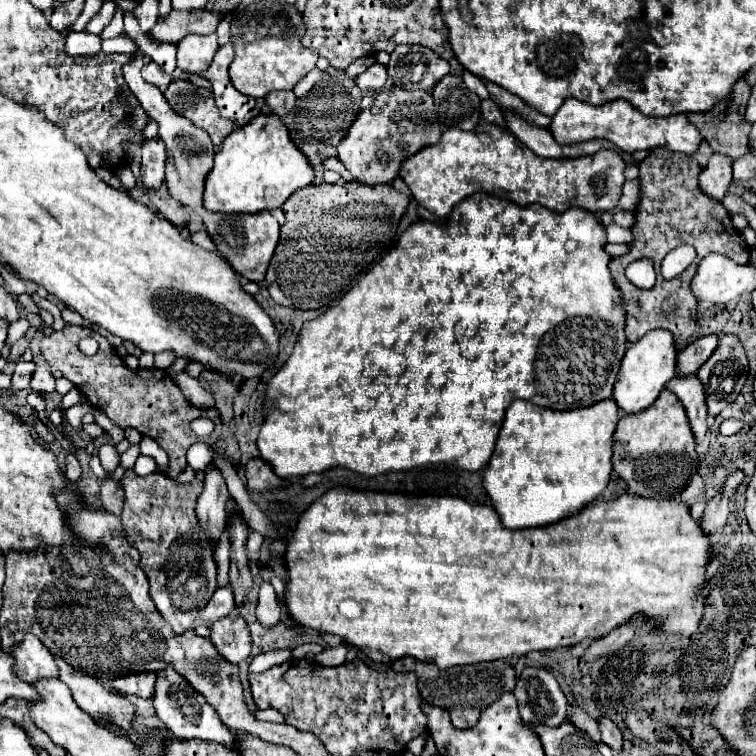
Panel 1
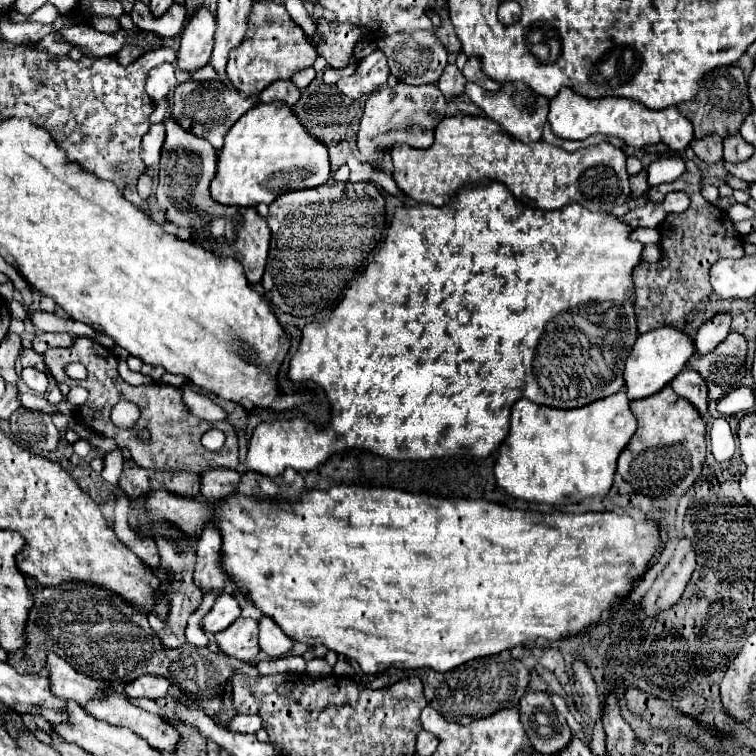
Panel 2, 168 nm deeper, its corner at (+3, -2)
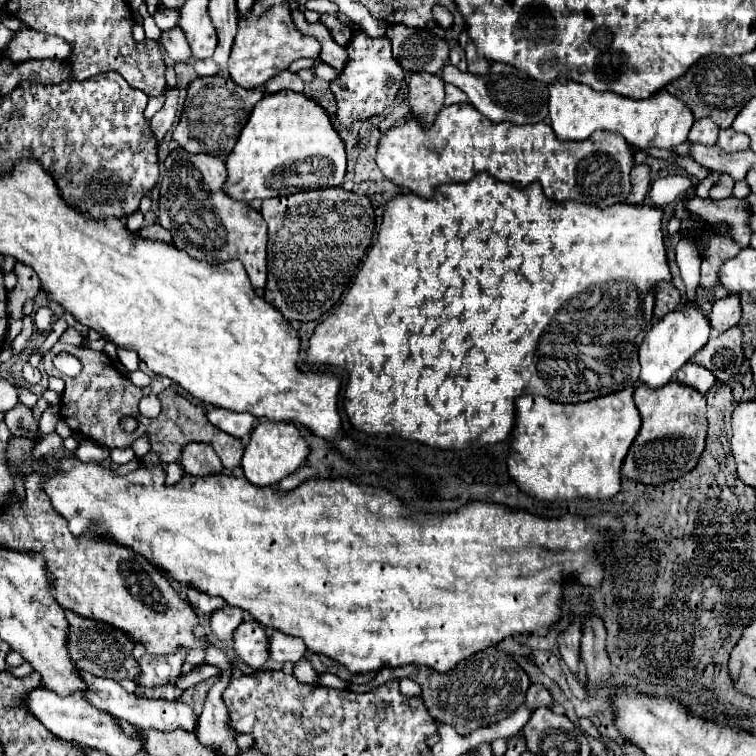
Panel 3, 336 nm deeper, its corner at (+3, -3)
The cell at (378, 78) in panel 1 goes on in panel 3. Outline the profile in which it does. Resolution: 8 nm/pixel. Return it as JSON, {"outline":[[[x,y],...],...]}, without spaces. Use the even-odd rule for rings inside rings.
{"outline":[[[353,35],[351,43],[347,45],[347,65],[341,71],[341,75],[331,81],[331,93],[337,101],[337,119],[343,127],[351,125],[353,121],[365,121],[375,115],[381,115],[385,109],[389,109],[401,89],[403,73],[405,69],[399,65],[399,61],[391,55],[391,41],[385,37],[371,39],[369,35]]]}

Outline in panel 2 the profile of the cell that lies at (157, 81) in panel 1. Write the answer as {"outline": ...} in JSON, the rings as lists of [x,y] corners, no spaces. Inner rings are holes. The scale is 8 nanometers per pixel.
{"outline":[[[161,64],[161,66],[153,68],[153,70],[149,70],[145,90],[147,90],[147,94],[149,94],[155,102],[163,100],[175,86],[177,86],[177,82],[175,82],[173,64]]]}

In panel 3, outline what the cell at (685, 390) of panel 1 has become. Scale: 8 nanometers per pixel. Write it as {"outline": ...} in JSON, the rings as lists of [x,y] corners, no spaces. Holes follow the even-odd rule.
{"outline":[[[685,363],[679,371],[677,371],[677,375],[675,375],[675,379],[677,381],[681,381],[681,383],[685,383],[685,385],[689,385],[689,387],[693,387],[693,389],[697,389],[699,393],[707,393],[711,387],[713,387],[713,383],[715,383],[715,377],[713,377],[713,373],[711,371],[707,371],[703,365],[697,365],[697,363]]]}

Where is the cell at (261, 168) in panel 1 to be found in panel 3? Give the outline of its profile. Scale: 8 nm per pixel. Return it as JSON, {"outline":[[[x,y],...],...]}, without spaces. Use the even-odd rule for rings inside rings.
{"outline":[[[285,89],[285,91],[273,93],[273,95],[265,95],[265,99],[261,99],[261,103],[257,103],[257,107],[253,107],[253,115],[249,117],[249,123],[243,127],[235,149],[227,157],[229,177],[225,183],[225,191],[233,199],[249,203],[253,199],[293,195],[293,193],[309,191],[309,189],[341,187],[345,169],[347,169],[345,145],[343,145],[343,139],[339,137],[337,129],[333,127],[329,113],[319,103],[305,97],[303,93]]]}

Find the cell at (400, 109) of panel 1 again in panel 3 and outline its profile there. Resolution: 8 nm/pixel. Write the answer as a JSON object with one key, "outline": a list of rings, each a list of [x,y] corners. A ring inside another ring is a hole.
{"outline":[[[415,73],[409,83],[409,107],[415,115],[423,115],[423,123],[429,127],[441,111],[445,99],[445,83],[431,73]]]}

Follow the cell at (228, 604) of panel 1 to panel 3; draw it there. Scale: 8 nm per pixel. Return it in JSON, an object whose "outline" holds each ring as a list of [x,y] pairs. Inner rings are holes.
{"outline":[[[225,605],[211,615],[211,629],[219,639],[229,641],[233,637],[233,631],[243,623],[243,617],[245,613],[241,609]]]}

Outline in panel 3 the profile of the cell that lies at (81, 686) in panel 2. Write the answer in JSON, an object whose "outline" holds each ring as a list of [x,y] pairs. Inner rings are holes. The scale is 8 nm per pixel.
{"outline":[[[87,671],[81,673],[81,677],[85,677],[87,683],[87,691],[85,697],[89,699],[89,703],[93,703],[97,709],[111,713],[113,717],[125,719],[131,725],[137,725],[141,729],[159,729],[159,731],[175,731],[175,729],[183,729],[193,733],[197,719],[195,719],[195,711],[183,703],[183,701],[167,701],[167,699],[147,699],[147,697],[137,697],[135,693],[127,693],[119,681],[113,679],[101,679],[95,677]]]}

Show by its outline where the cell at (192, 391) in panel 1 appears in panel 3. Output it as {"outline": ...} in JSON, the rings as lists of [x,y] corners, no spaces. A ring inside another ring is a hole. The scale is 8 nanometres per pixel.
{"outline":[[[217,407],[207,411],[207,417],[217,429],[221,429],[237,439],[249,435],[253,431],[253,423],[255,423],[255,417],[249,413],[235,413],[235,411],[217,409]]]}

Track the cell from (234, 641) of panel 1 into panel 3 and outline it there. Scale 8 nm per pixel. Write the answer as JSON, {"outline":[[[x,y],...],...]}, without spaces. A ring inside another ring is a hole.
{"outline":[[[245,621],[233,633],[235,655],[253,669],[261,669],[269,659],[269,635],[257,621]]]}

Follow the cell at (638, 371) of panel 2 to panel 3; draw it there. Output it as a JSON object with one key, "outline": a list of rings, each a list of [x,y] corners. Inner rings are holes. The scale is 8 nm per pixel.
{"outline":[[[687,293],[687,301],[681,303],[675,311],[667,313],[659,319],[639,347],[639,363],[641,363],[641,377],[639,381],[649,387],[663,387],[667,385],[681,365],[685,365],[711,337],[711,325],[707,315],[697,303],[695,293]]]}

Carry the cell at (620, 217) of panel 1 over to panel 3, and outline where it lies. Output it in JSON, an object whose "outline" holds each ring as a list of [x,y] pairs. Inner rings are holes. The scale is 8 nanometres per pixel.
{"outline":[[[693,197],[687,201],[687,209],[691,213],[701,215],[707,223],[729,223],[737,243],[741,247],[749,245],[753,233],[749,227],[749,217],[753,215],[753,207],[747,199],[727,197],[721,201],[713,201],[713,199]]]}

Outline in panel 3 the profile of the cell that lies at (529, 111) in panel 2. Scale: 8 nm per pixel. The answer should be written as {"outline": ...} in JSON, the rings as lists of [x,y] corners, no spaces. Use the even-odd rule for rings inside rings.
{"outline":[[[495,61],[491,63],[491,69],[483,75],[459,71],[453,65],[445,65],[441,69],[441,77],[445,83],[459,87],[469,97],[469,103],[491,121],[497,121],[497,123],[511,121],[515,125],[525,125],[525,123],[539,123],[547,119],[547,99],[549,99],[547,85],[515,69],[513,65]]]}

